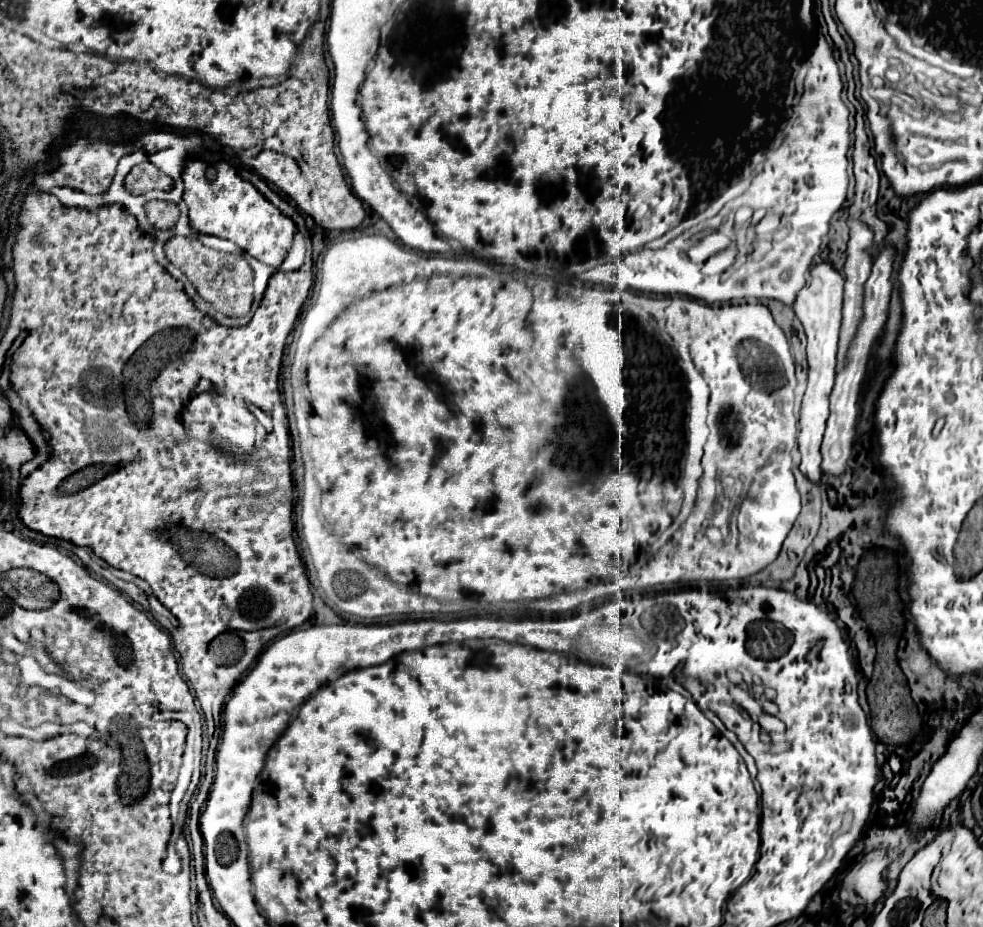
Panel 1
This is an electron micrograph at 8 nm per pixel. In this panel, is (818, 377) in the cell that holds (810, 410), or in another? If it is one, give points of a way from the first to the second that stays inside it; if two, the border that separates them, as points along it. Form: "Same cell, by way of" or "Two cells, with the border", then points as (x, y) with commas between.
Same cell, by way of (817, 394)

